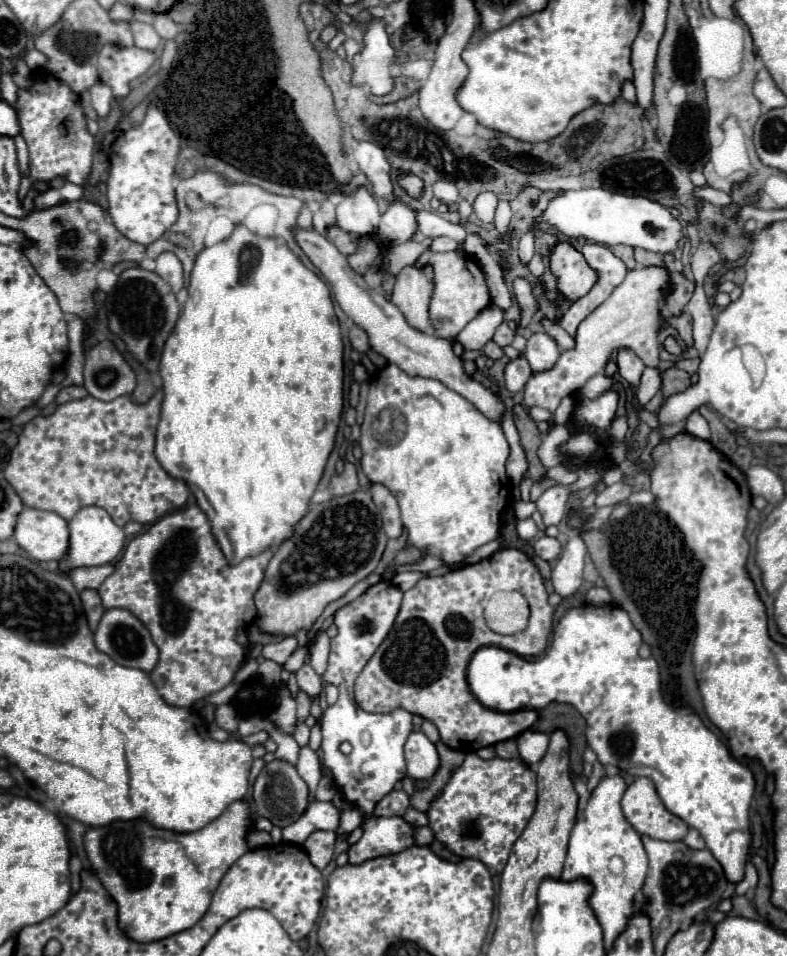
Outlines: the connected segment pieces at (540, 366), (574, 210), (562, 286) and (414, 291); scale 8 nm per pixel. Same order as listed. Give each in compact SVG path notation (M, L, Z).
M535 332L529 340L527 340L527 350L525 350L525 358L531 364L533 372L543 372L553 368L553 364L557 362L557 356L561 354L559 346L555 344L555 340L545 334L545 332Z
M603 188L565 190L565 192L559 192L555 198L551 198L547 208L537 218L533 218L531 228L519 240L519 258L525 264L535 254L535 224L547 224L569 240L585 238L585 240L605 244L605 246L627 244L633 248L639 246L639 248L659 252L659 254L673 252L679 240L683 238L681 222L673 218L667 208L661 208L661 204L653 204L651 200L645 200L641 196L629 198L629 196L605 192Z
M567 242L553 248L551 270L557 276L559 292L567 300L577 300L577 296L585 296L585 292L589 292L589 288L593 286L593 280L597 280L589 264L585 264L581 252L577 252Z
M425 264L423 268L417 266L405 266L397 274L397 282L393 288L393 304L403 312L407 322L421 330L429 332L429 300L433 294L433 268L431 264Z

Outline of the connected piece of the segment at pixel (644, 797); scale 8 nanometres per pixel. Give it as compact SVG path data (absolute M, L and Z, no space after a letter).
M635 778L635 782L627 786L621 808L627 822L643 836L657 840L683 840L689 830L681 818L673 816L661 804L649 778Z

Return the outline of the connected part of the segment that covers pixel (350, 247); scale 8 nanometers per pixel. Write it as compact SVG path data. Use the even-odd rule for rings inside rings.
M337 226L329 230L327 238L329 238L345 256L351 254L351 252L355 252L355 248L357 248L357 244L359 244L359 236L353 236L353 234L349 234L349 232L341 232L341 228L337 228Z

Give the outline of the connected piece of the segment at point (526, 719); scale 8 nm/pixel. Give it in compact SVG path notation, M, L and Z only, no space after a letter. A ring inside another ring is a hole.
M501 548L493 556L453 570L443 576L427 576L417 582L411 590L403 594L403 604L399 610L399 616L383 644L377 648L373 658L367 662L367 666L361 670L361 674L355 680L355 700L365 712L391 712L395 708L405 708L411 714L419 714L427 720L431 720L441 734L441 742L447 744L453 750L459 752L477 752L479 748L485 746L495 746L497 742L505 742L515 738L517 734L523 734L533 726L537 720L535 710L519 710L519 712L495 712L485 708L471 692L467 686L465 670L467 664L473 656L475 650L481 646L499 646L509 652L515 652L517 656L539 656L547 648L547 640L553 628L553 606L547 602L547 590L543 584L543 578L537 570L537 566L521 552L515 548ZM505 588L517 588L517 592L525 592L525 598L529 600L531 606L531 618L529 618L529 628L525 632L519 632L517 636L497 636L495 632L489 632L485 620L481 620L481 608L485 608L485 600L495 590L505 590Z

